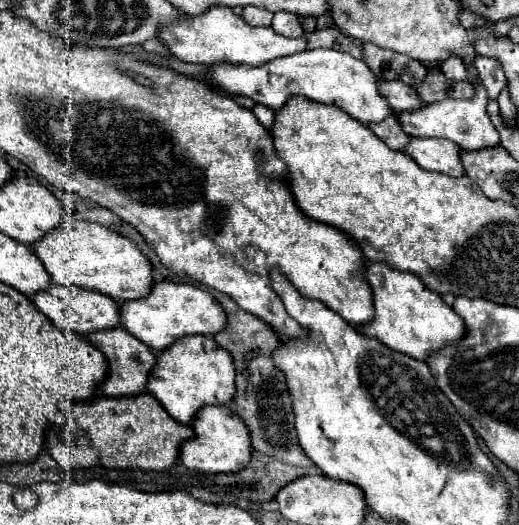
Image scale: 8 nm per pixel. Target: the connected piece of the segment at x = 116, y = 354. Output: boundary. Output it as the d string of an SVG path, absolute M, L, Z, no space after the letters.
M116 326L116 330L98 330L96 334L88 334L86 338L108 360L108 378L104 378L104 382L100 382L100 386L98 386L104 396L136 396L140 392L146 392L148 372L152 370L156 356L144 342L140 342L138 338L128 334L122 326Z

